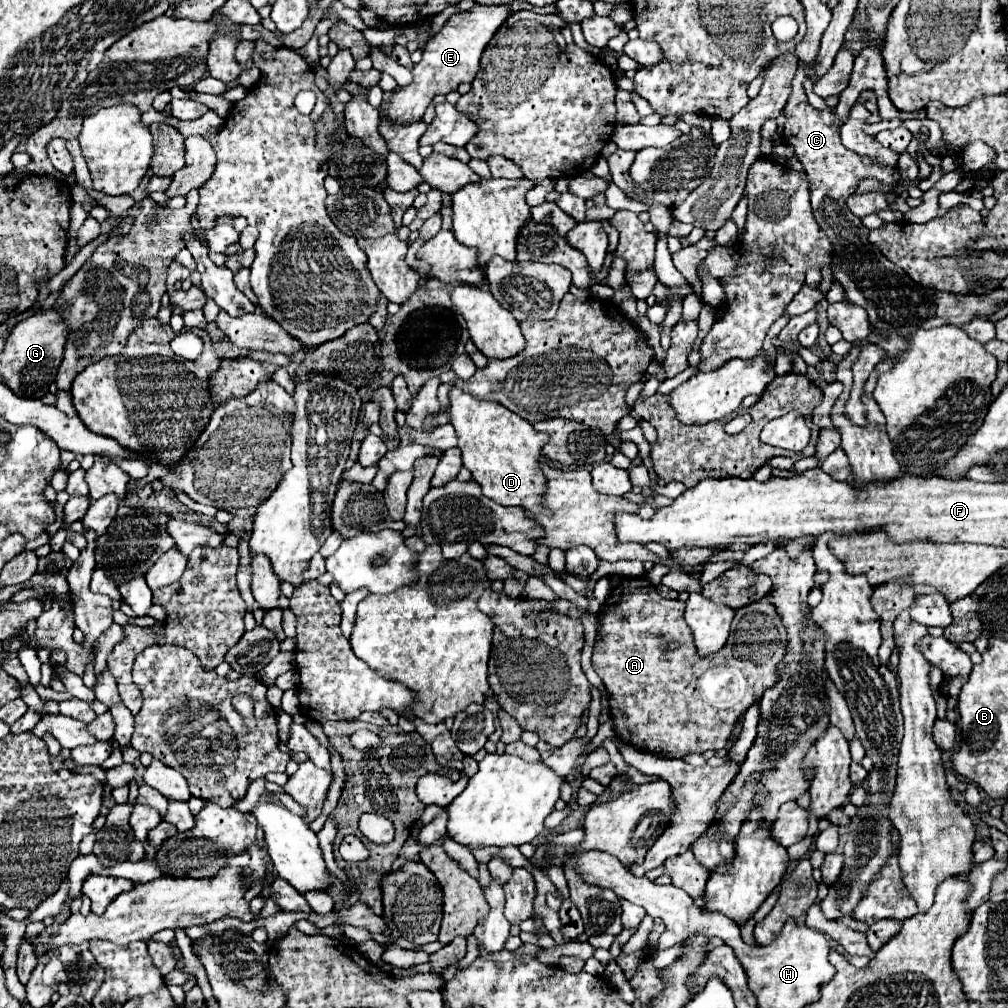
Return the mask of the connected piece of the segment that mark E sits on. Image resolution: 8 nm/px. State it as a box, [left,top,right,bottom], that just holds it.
[384,4,512,124]

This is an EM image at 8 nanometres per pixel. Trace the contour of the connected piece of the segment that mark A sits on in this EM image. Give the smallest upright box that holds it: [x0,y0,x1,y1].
[592,578,788,758]

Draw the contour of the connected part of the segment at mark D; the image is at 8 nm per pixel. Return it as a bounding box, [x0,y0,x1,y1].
[448,386,548,512]

